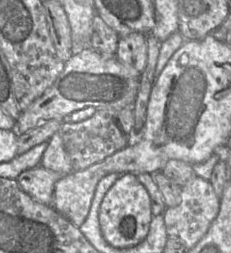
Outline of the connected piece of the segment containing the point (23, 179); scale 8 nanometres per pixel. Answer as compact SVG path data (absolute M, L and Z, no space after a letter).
M38 165L21 172L16 180L20 188L32 198L45 205L51 205L54 185L61 177L59 173Z

